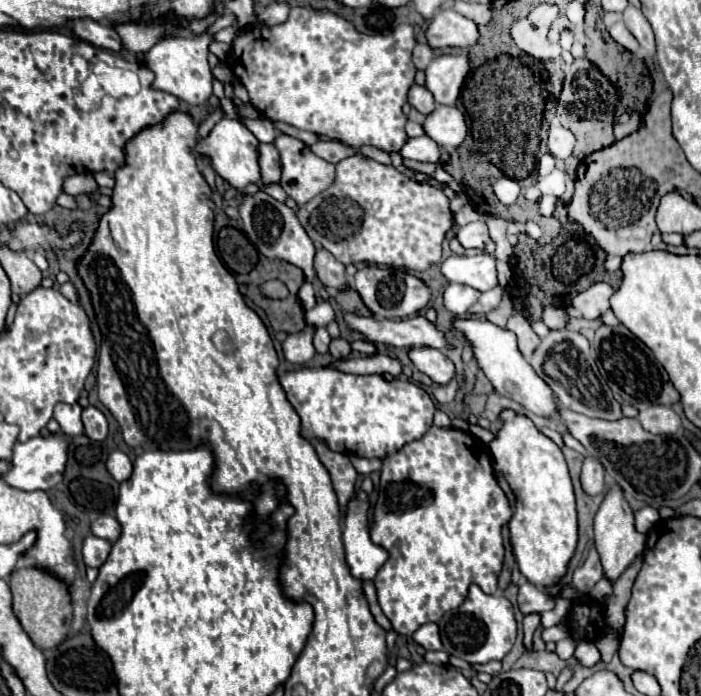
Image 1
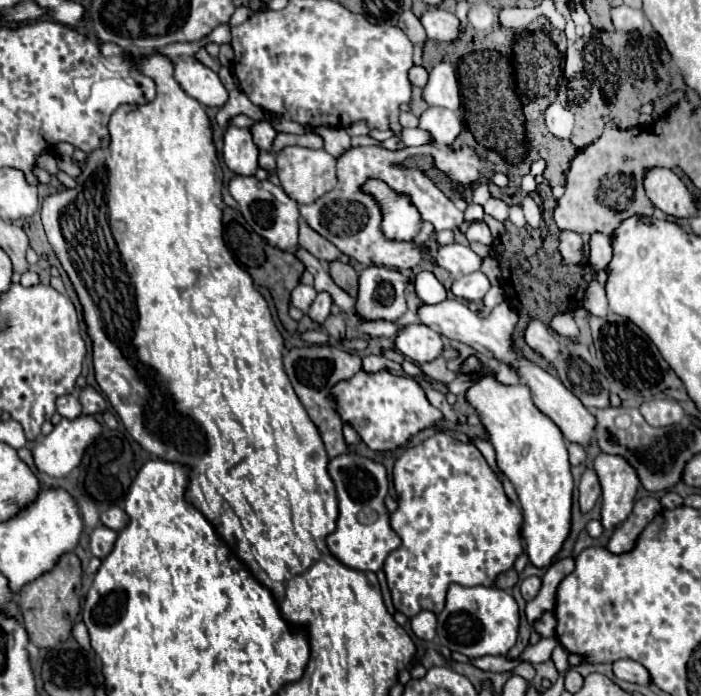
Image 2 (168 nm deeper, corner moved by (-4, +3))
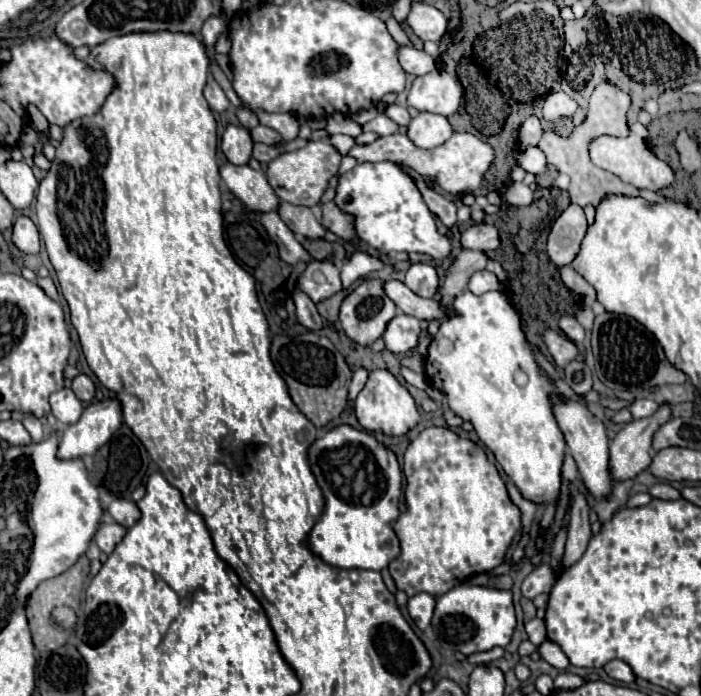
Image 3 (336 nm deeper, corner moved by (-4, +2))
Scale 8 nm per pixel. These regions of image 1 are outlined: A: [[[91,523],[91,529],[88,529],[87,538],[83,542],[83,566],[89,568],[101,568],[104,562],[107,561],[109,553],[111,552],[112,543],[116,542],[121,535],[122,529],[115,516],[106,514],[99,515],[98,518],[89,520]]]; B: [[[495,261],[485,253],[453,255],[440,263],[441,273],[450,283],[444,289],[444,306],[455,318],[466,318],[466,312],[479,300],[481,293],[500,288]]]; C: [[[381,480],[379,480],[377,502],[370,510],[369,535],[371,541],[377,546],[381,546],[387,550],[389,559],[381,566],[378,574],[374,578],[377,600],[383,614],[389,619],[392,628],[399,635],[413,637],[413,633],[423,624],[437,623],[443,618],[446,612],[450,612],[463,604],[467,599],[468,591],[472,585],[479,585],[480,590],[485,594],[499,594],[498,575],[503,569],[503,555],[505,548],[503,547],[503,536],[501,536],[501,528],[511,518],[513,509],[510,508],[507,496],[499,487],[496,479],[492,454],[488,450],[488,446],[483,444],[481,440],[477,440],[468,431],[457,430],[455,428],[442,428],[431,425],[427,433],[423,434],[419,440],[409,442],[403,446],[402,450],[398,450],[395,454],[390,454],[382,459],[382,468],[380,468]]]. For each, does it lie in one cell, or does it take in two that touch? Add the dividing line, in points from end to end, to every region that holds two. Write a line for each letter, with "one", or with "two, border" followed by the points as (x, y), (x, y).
A: two, border (89, 533), (91, 532), (112, 542)
B: two, border (450, 283), (457, 282), (469, 285), (480, 293)
C: one

